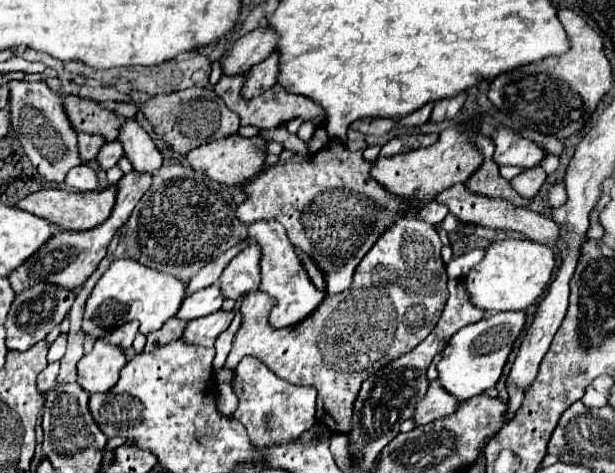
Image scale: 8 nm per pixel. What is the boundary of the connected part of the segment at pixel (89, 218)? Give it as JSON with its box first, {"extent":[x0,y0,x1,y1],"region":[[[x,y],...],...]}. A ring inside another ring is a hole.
{"extent":[17,185,115,231],"region":[[[109,185],[103,191],[87,191],[87,193],[63,191],[63,189],[41,189],[37,193],[27,195],[25,199],[21,199],[17,203],[17,207],[25,209],[37,217],[43,217],[49,223],[55,223],[63,229],[89,231],[89,229],[101,225],[101,221],[105,221],[105,217],[109,217],[111,209],[113,209],[113,201],[115,201],[115,185]]]}

